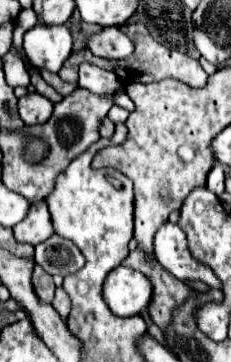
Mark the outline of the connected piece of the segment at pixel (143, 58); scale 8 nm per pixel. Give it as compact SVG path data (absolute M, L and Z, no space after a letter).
M137 22L137 24L123 24L121 30L131 38L135 50L133 50L133 56L129 56L127 60L103 60L103 58L97 58L97 56L91 56L91 52L87 48L79 50L79 52L73 52L67 62L63 64L63 68L59 70L59 76L65 80L65 82L75 82L75 72L79 68L81 62L91 62L91 64L97 64L105 70L111 70L117 74L117 78L123 82L123 84L131 84L131 82L159 82L163 78L177 78L189 86L195 86L195 88L201 88L203 84L207 84L207 72L201 68L201 64L177 50L169 50L165 46L161 46L159 42L155 42L149 34L149 30Z

